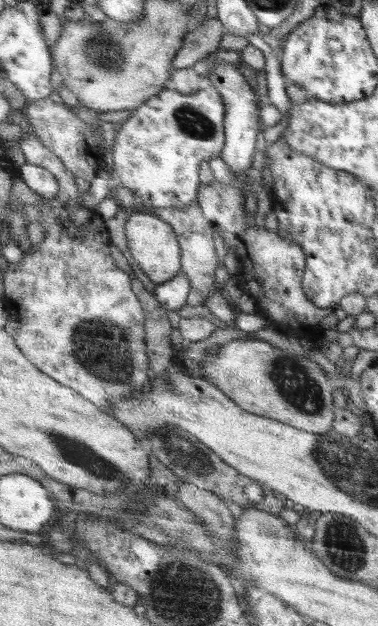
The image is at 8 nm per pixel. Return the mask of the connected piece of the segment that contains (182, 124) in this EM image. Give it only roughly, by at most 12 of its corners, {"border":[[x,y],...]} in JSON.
{"border":[[214,86],[162,88],[122,123],[113,170],[144,206],[188,206],[225,145]]}

